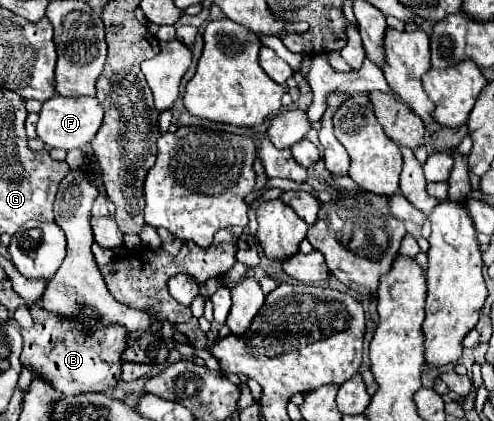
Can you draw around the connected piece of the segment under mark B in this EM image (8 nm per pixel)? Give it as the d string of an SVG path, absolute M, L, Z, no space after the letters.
M41 304L31 306L31 316L35 324L31 328L19 328L23 336L23 366L33 368L65 396L109 392L115 388L121 376L121 354L129 340L123 326L107 326L97 334L79 334L77 322L63 322L55 314L45 312Z

